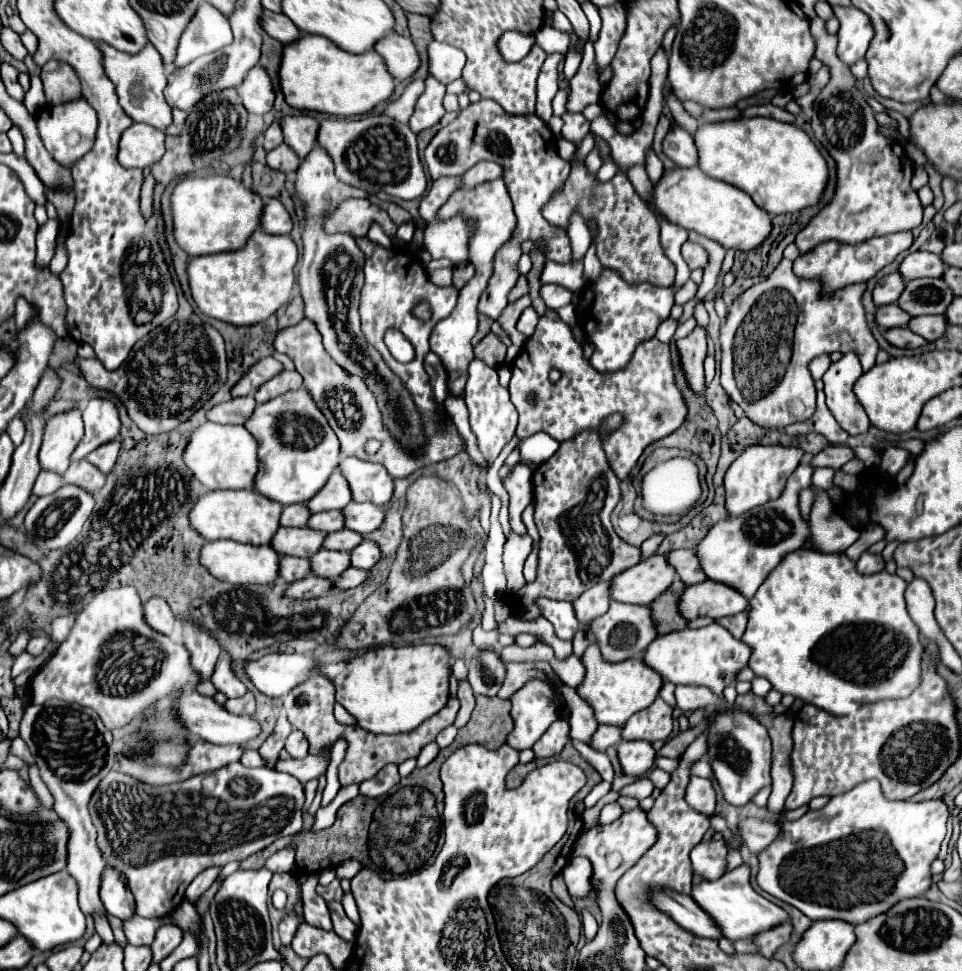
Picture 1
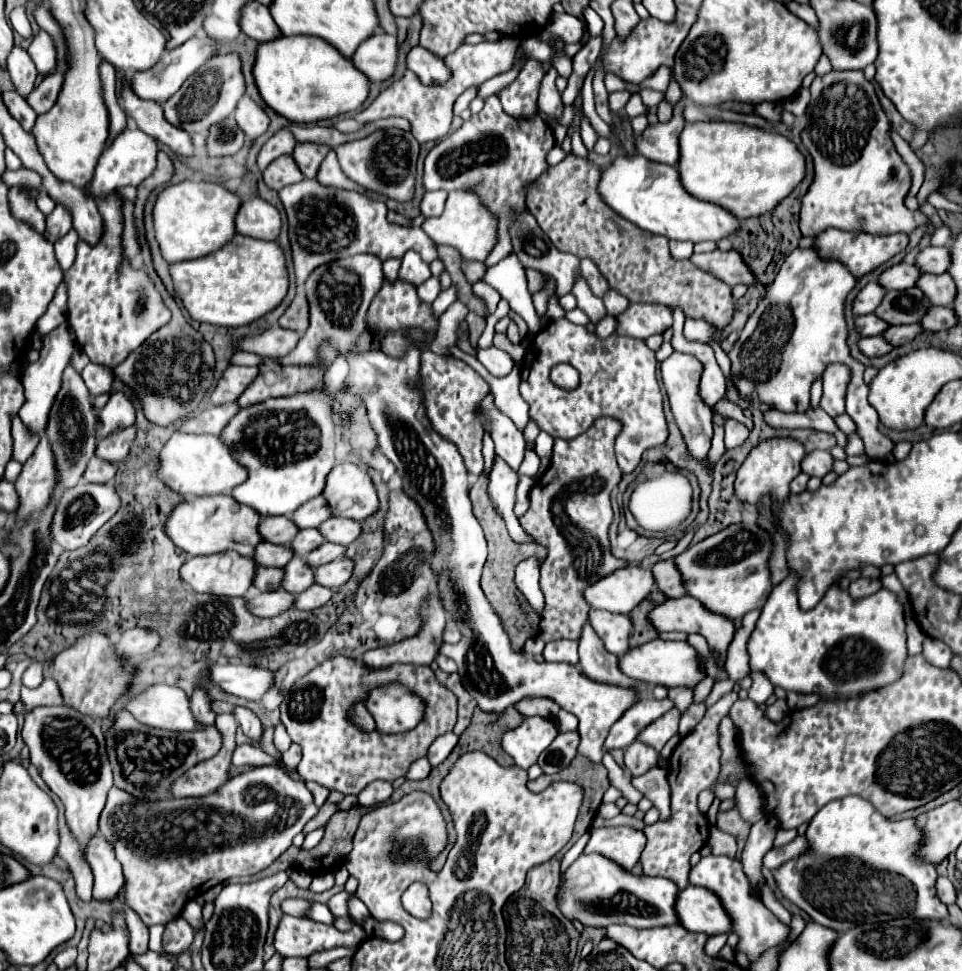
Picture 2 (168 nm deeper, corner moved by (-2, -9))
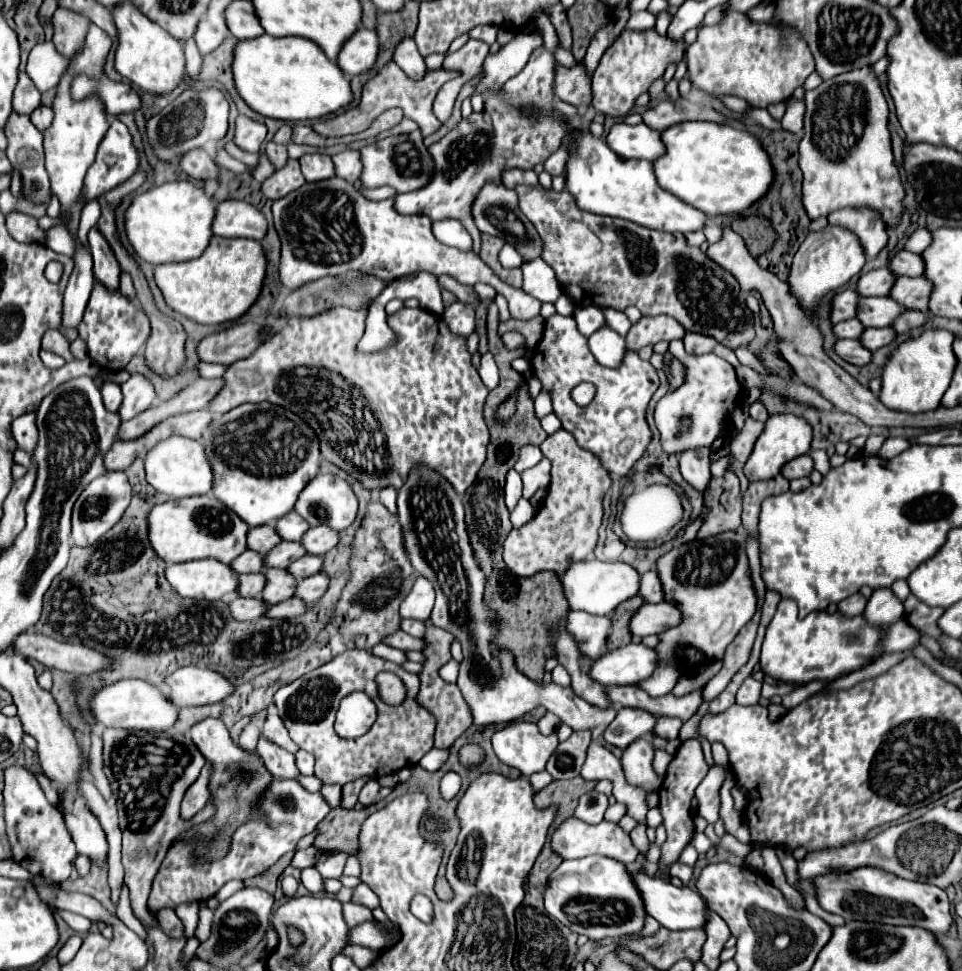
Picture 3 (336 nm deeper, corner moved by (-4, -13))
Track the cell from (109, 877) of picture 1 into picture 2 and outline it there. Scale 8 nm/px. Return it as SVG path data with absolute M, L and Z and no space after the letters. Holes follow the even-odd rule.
M95 837L87 847L87 861L95 875L93 899L95 901L117 901L123 891L125 877L121 871L121 863L115 859L113 847L103 839Z

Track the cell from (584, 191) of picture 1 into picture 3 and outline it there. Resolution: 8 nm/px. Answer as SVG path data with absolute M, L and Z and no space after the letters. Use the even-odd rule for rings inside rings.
M509 169L503 173L503 185L517 191L521 211L535 225L543 241L541 259L551 265L557 281L573 305L595 305L615 311L625 311L625 307L635 305L645 317L669 315L677 319L687 331L709 335L729 349L749 347L749 343L755 339L753 313L745 305L745 297L741 297L741 289L735 277L721 265L715 265L715 261L711 261L699 247L687 245L683 233L659 233L655 229L643 229L641 225L623 219L601 221L603 217L581 211L575 205L571 193L565 193L565 189L561 193L545 191L537 181L535 171Z

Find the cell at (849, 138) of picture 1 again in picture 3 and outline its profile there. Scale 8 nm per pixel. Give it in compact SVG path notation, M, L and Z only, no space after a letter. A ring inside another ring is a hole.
M871 67L853 69L841 73L839 77L823 81L817 89L807 91L805 97L805 135L799 143L799 167L803 171L803 205L811 219L829 215L843 207L863 207L869 205L877 209L887 223L887 227L897 225L905 189L901 185L893 151L891 135L887 129L887 101L883 97L877 75Z

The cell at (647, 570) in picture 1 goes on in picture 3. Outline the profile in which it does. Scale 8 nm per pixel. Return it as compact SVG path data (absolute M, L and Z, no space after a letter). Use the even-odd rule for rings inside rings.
M595 557L573 563L561 577L563 595L571 609L587 611L591 615L611 615L619 603L639 591L639 573L627 563L603 563Z

